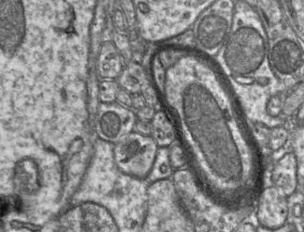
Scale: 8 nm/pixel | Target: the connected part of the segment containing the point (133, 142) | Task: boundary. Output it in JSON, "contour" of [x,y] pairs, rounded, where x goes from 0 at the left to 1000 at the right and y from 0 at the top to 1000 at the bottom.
{"contour":[[[438,560],[375,621],[375,690],[405,746],[477,767],[503,716],[516,642],[520,625],[497,582]]]}

